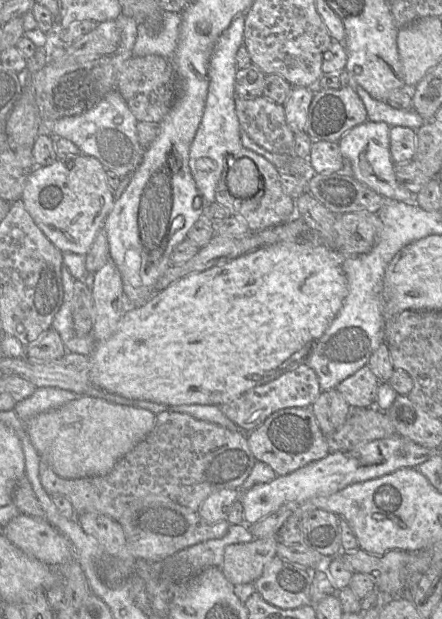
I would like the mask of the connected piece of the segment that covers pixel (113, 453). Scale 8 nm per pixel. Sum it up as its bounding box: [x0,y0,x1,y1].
[25,395,156,479]

